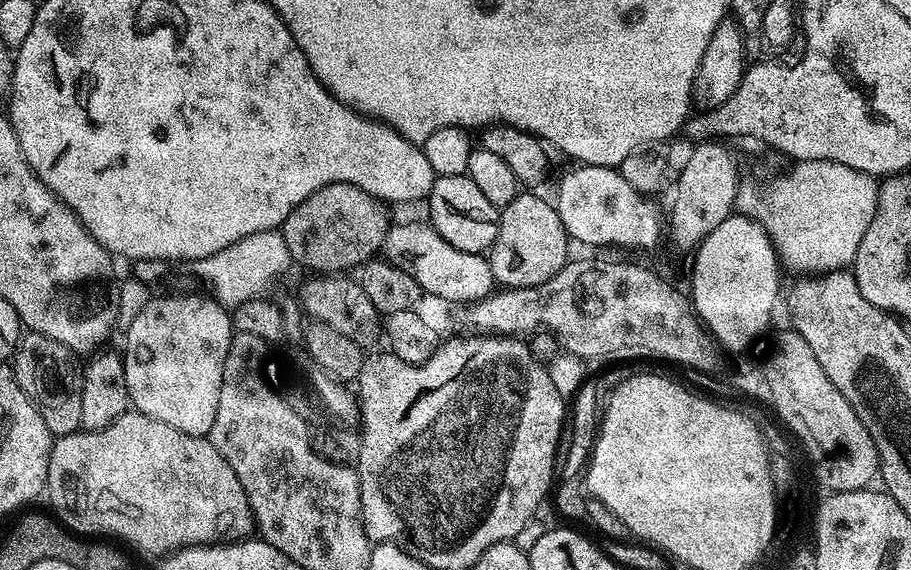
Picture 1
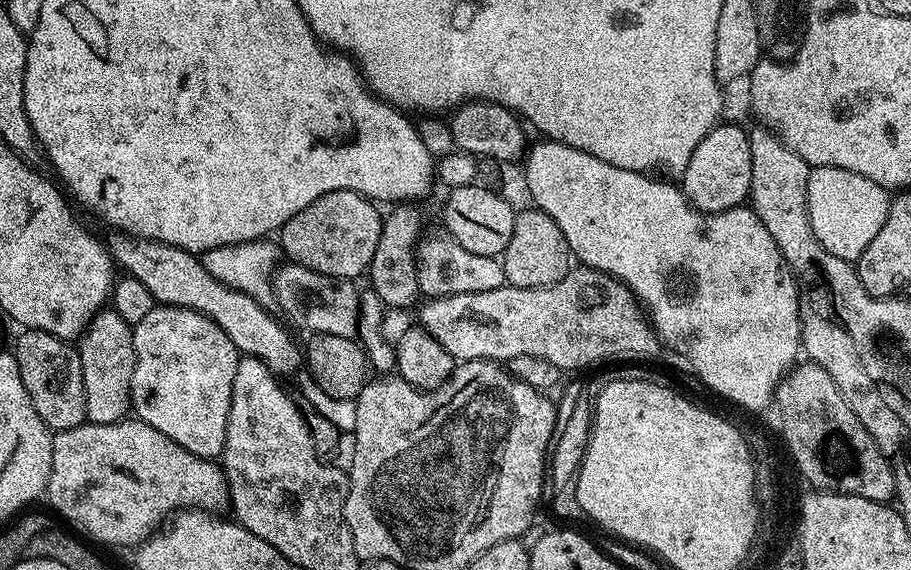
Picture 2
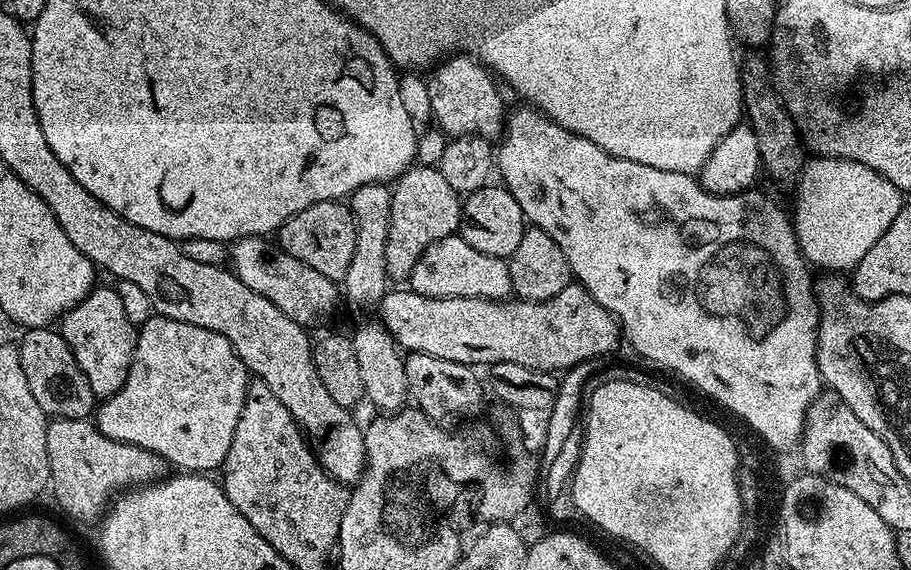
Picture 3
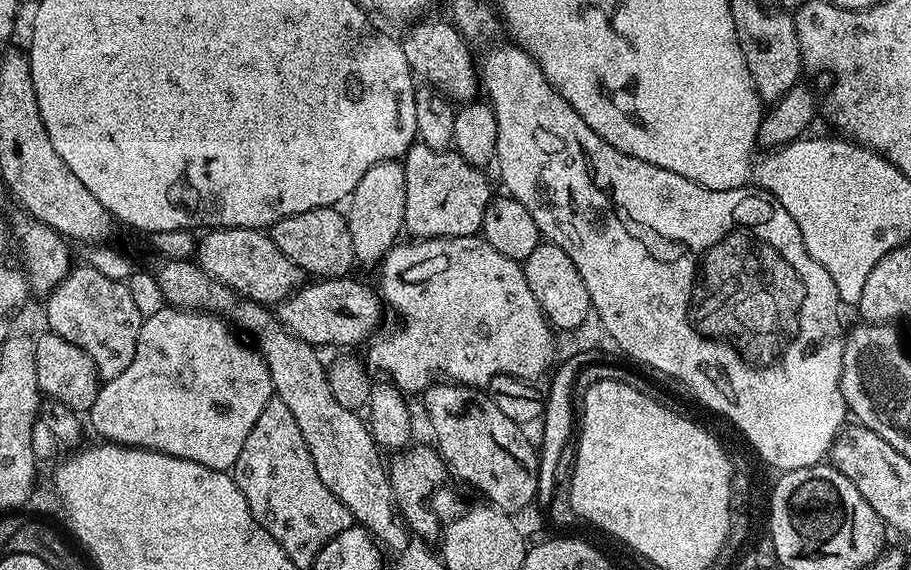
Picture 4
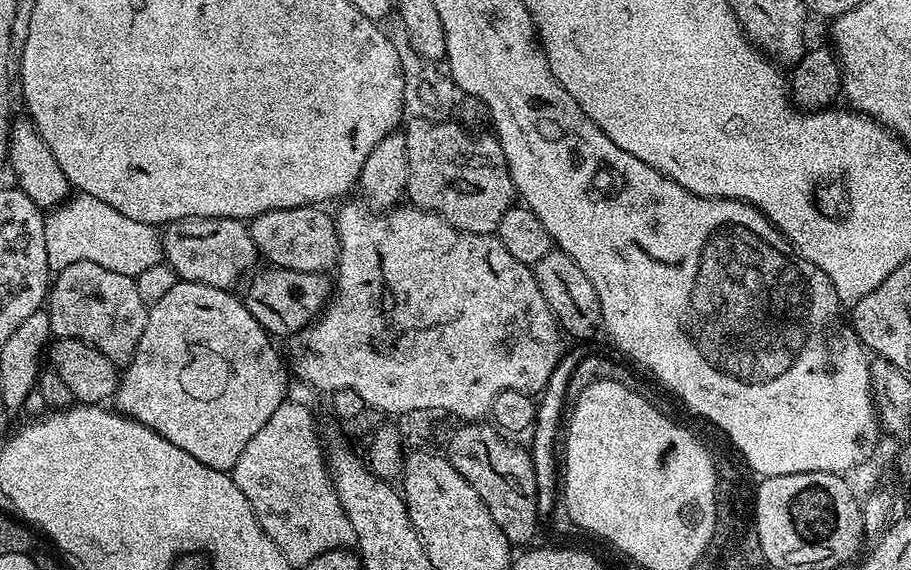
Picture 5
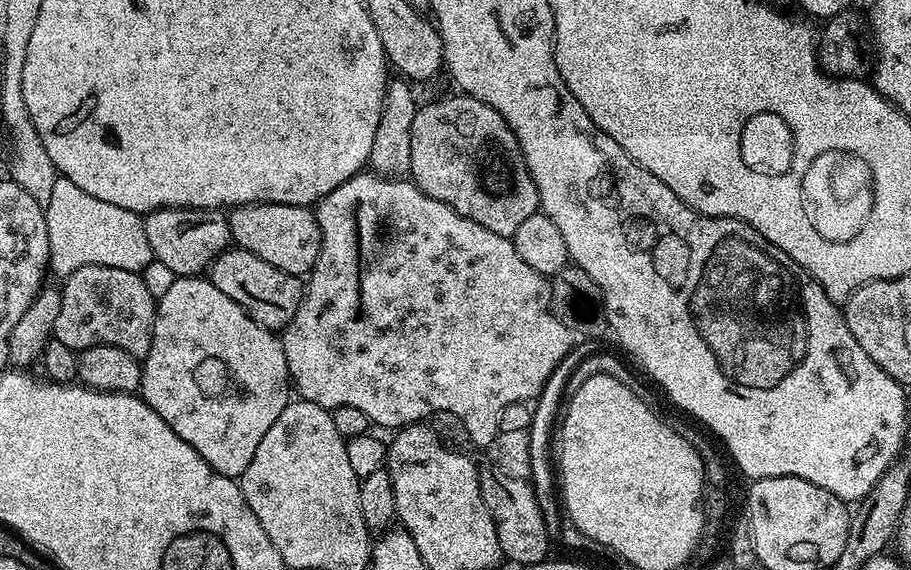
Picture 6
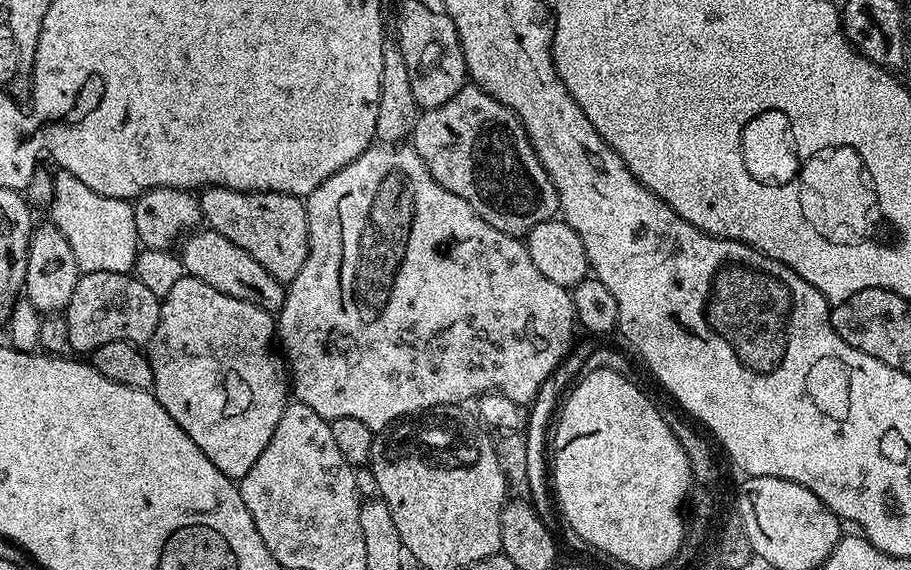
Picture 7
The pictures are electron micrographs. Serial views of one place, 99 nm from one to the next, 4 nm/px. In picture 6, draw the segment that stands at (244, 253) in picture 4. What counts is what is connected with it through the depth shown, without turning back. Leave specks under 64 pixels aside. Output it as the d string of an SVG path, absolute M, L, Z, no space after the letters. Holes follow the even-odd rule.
M159 208L156 212L147 213L143 221L152 259L162 262L162 266L170 266L178 278L196 278L207 273L214 258L218 258L218 254L225 252L232 244L227 215L215 208Z

